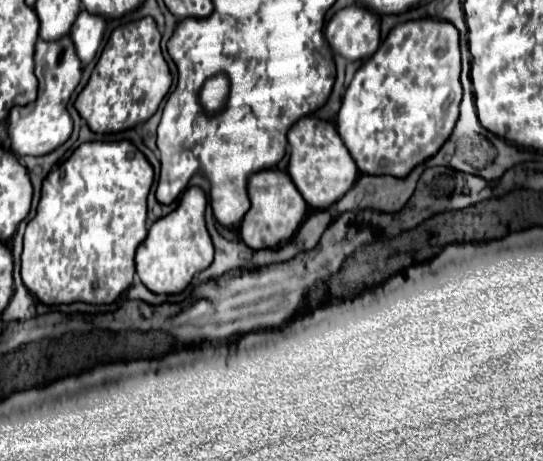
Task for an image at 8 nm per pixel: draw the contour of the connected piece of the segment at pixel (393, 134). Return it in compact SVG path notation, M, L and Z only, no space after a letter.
M421 18L397 24L363 66L343 94L343 104L337 114L337 132L363 174L391 174L405 178L417 164L429 160L451 136L459 116L461 102L461 56L459 32L451 22Z

